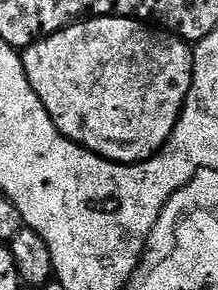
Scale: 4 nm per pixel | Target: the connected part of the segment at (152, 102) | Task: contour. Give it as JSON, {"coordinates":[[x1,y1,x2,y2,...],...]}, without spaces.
{"coordinates":[[88,16,74,20,55,35,26,47,21,62,35,95,39,95,43,107,47,107,47,115,51,115,61,134,87,151,121,165,148,161,168,143,193,82,190,42,136,17]]}

